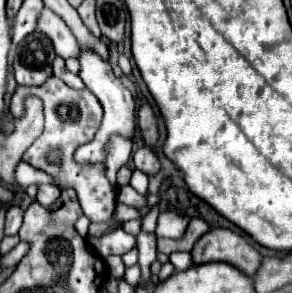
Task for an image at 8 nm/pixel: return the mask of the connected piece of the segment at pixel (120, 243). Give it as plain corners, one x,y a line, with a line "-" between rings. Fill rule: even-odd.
118,228
112,234
104,234
100,238
88,236
86,242
88,242
90,250
94,254
98,254
100,258
106,258
108,254
120,254
122,256
122,254
130,252
136,246
136,238
132,234
128,234
128,232
124,232
122,228

